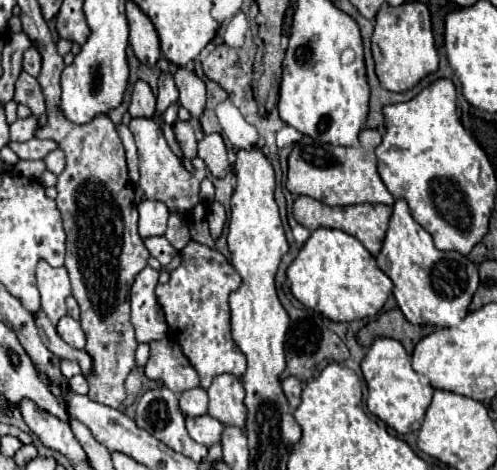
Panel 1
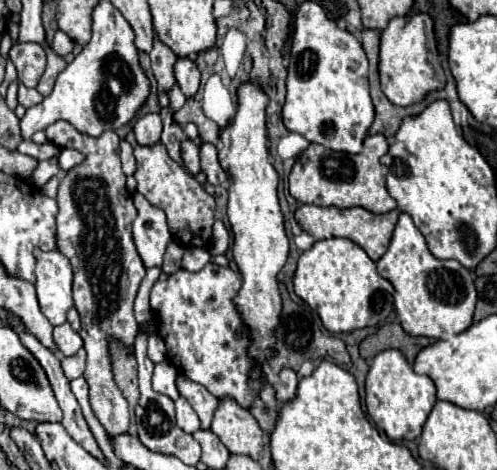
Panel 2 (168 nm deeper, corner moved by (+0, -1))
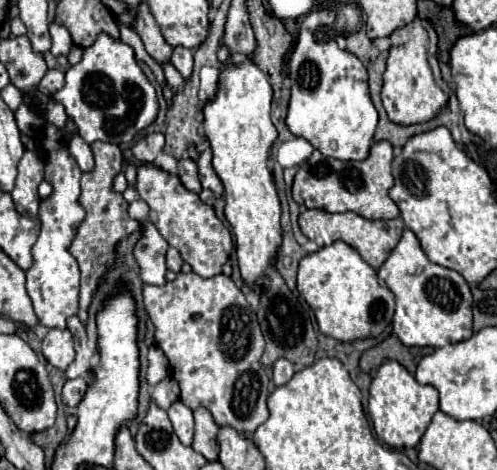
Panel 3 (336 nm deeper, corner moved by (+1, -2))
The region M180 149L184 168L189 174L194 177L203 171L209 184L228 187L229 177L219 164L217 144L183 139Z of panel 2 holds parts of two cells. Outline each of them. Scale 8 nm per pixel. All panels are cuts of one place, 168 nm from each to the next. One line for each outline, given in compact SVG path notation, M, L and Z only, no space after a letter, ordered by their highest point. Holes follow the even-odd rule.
M188 139L181 140L181 158L185 170L192 174L193 177L197 176L200 172L200 145L197 141Z
M199 142L200 145L200 171L205 173L207 182L213 186L228 187L229 177L218 160L218 146L214 143Z

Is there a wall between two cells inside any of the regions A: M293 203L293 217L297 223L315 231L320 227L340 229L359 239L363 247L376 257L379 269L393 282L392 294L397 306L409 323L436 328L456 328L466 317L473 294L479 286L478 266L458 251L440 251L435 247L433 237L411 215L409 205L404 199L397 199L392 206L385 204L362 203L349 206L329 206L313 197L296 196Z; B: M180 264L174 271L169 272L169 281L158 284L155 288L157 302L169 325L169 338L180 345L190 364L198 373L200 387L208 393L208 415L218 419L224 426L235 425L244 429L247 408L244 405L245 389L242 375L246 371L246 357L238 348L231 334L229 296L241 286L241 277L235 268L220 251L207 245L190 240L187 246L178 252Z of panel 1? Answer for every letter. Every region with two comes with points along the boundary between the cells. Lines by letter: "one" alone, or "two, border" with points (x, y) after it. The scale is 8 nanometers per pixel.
A: two, border (392, 206), (388, 225), (376, 256)
B: two, border (241, 378), (229, 372), (222, 372), (210, 382), (206, 390)

